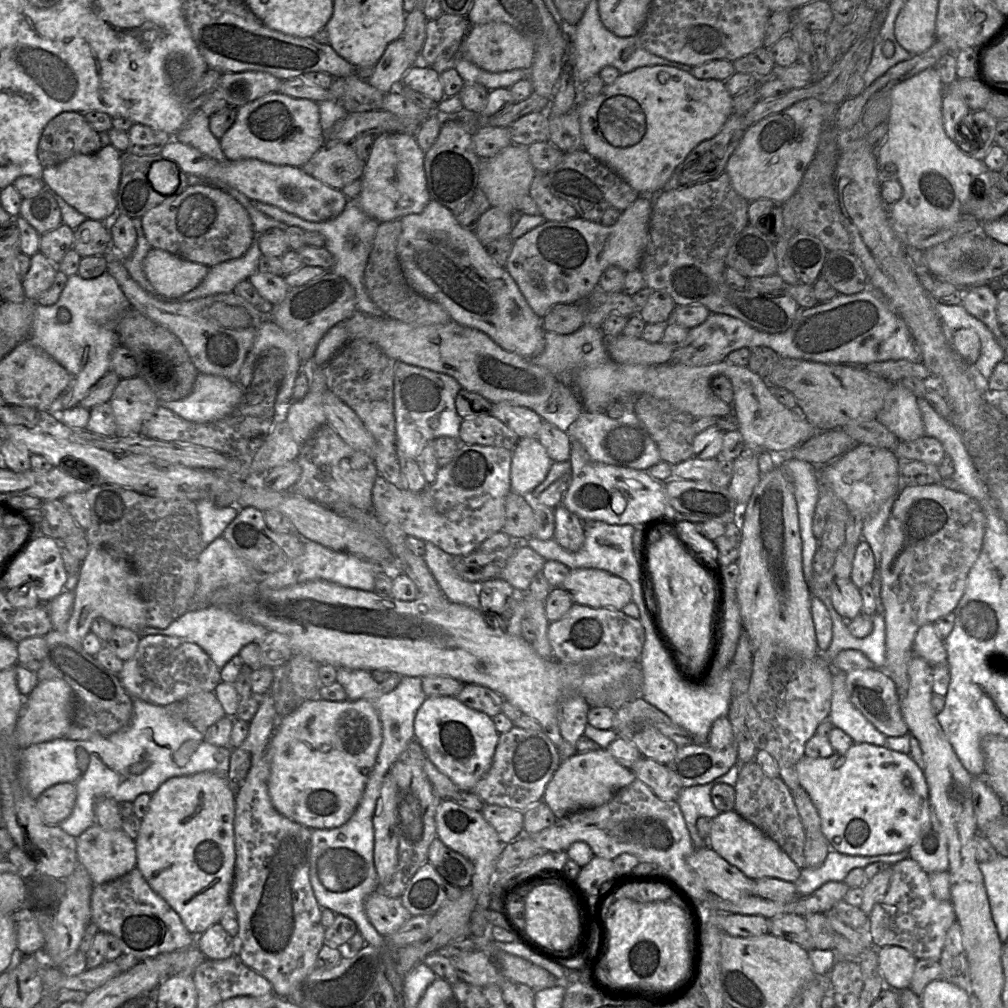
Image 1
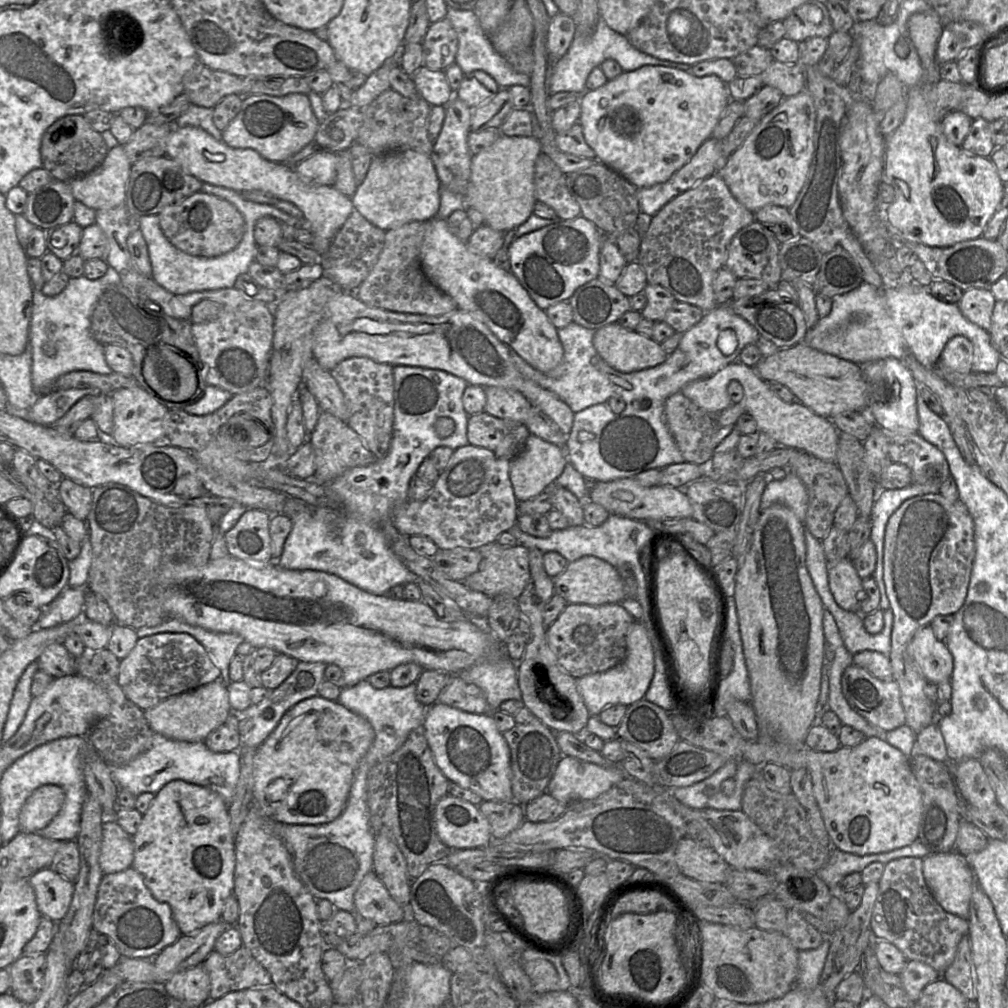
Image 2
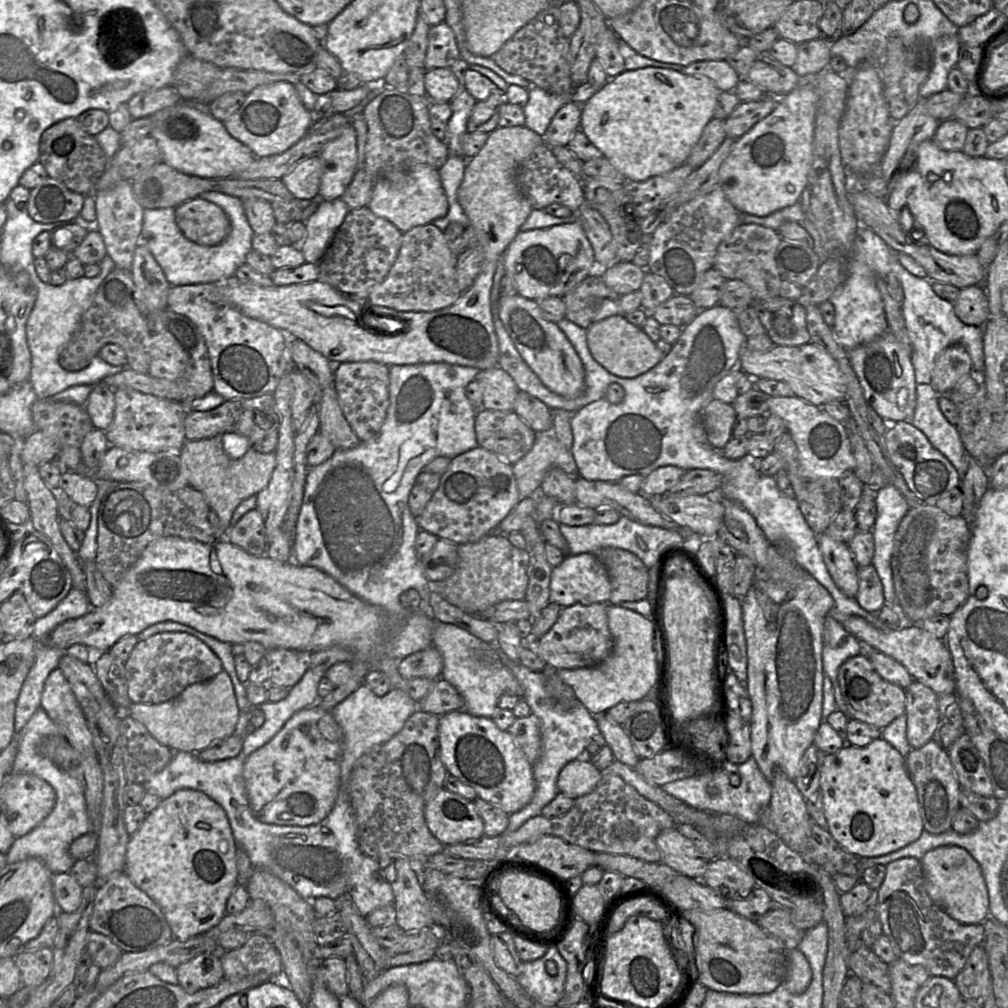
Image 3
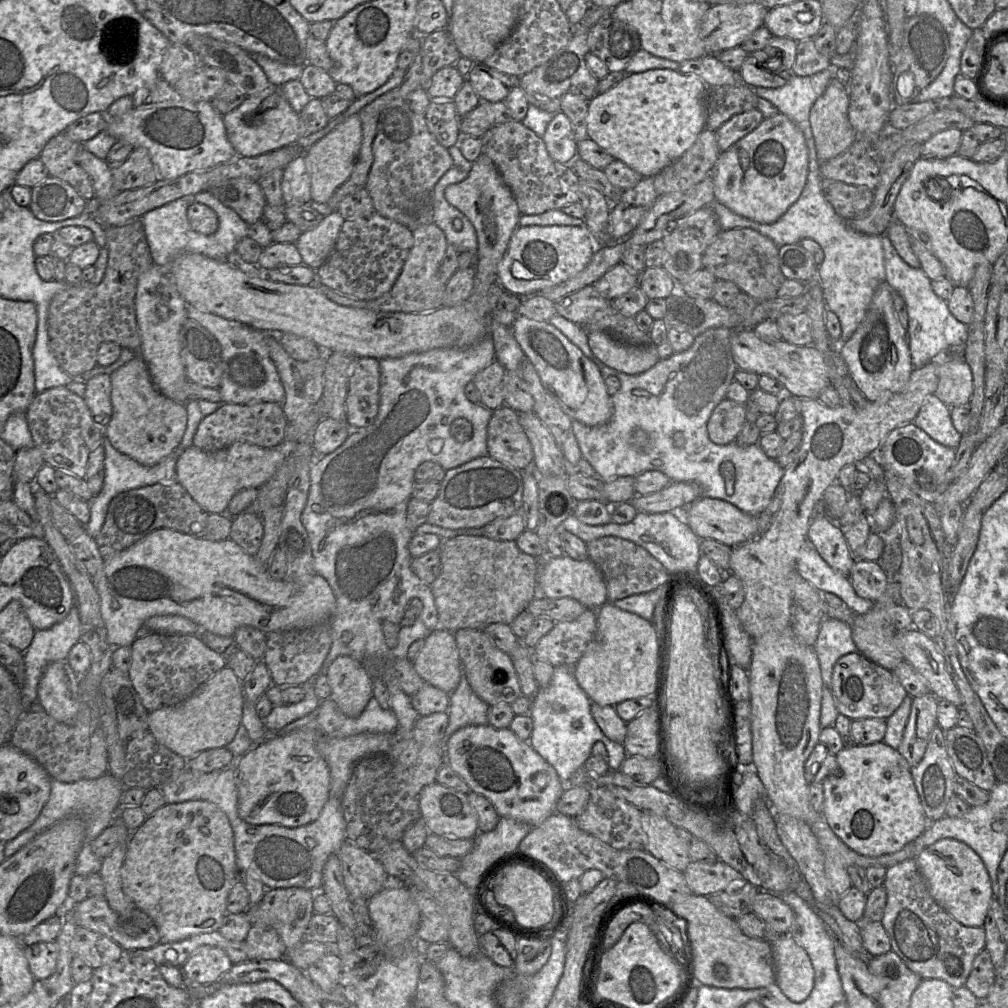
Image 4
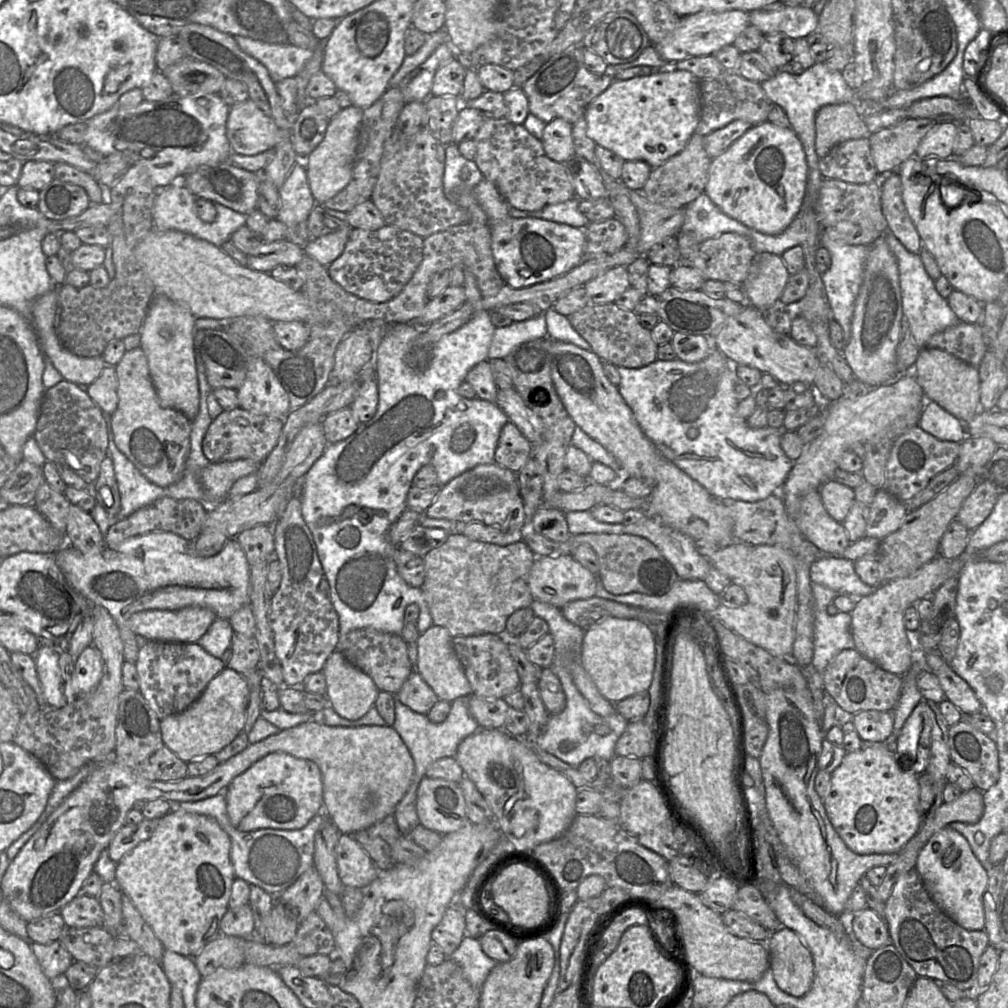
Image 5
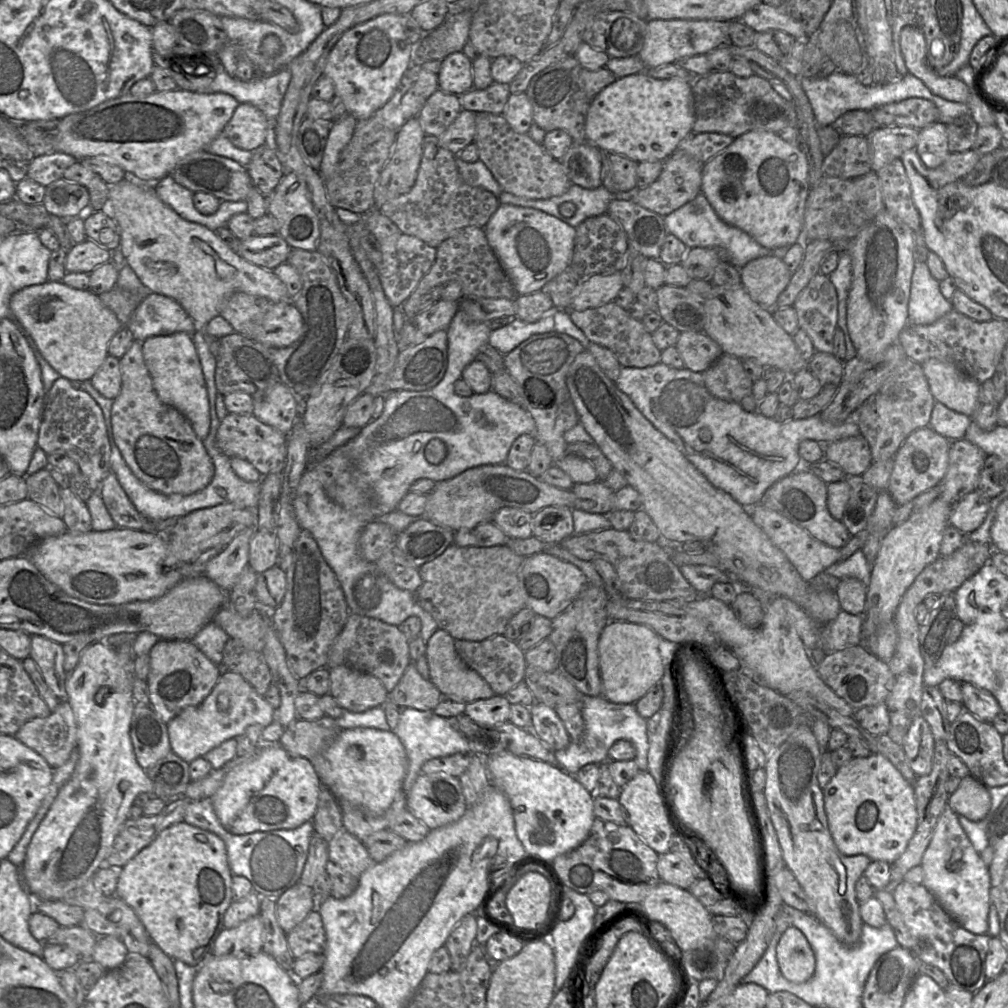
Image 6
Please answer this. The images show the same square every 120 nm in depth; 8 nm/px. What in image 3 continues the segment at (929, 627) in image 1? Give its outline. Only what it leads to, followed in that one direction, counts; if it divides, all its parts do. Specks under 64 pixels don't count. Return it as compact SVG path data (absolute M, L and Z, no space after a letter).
M832 607L829 616L840 622L843 627L860 640L864 646L892 657L900 662L918 680L937 694L955 692L954 665L946 643L927 632L919 624L907 624L901 628L879 629L858 615L844 615Z

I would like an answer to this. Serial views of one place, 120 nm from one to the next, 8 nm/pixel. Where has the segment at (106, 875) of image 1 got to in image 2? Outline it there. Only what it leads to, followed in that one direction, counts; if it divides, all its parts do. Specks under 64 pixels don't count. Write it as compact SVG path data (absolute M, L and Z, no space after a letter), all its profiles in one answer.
M114 818L102 823L102 839L99 867L103 875L123 871L132 866L134 846L132 836L127 834Z

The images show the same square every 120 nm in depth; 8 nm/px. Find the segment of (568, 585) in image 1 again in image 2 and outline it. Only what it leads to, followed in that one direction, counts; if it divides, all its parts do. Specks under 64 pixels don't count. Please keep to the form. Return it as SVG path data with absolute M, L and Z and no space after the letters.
M584 556L576 561L569 562L566 569L553 580L555 593L562 596L568 604L603 605L621 603L626 598L625 586L617 569L595 556Z

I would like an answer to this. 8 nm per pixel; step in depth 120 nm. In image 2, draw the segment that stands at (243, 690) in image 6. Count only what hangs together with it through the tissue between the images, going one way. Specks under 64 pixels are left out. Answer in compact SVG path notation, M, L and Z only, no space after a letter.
M217 679L162 700L144 710L144 716L154 733L176 741L199 742L204 741L213 730L223 725L230 711L227 685Z

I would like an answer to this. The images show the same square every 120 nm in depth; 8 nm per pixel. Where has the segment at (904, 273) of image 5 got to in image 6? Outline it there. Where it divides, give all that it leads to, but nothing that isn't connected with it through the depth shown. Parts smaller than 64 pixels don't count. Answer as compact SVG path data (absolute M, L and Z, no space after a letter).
M916 261L911 278L908 302L908 322L916 325L932 324L953 309L930 273L926 262Z

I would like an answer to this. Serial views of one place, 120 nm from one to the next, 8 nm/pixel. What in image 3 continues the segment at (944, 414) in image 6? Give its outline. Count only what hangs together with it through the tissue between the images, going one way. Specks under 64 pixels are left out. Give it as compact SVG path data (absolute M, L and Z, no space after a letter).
M917 384L917 405L912 424L921 430L930 443L956 468L962 479L971 456L966 452L956 426L952 425L939 408L940 394L931 384Z

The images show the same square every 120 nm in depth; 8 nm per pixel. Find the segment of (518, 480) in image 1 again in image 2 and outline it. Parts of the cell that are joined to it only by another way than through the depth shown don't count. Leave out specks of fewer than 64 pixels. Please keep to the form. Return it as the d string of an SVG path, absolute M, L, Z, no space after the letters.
M531 434L522 452L510 462L509 475L518 502L549 489L568 462L565 449Z

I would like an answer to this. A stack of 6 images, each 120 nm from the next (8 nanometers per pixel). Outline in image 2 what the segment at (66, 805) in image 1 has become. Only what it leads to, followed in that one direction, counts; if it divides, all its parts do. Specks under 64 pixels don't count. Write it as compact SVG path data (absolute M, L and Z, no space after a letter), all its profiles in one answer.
M45 784L35 789L21 809L20 831L36 833L47 827L62 809L64 801L65 792L58 785Z

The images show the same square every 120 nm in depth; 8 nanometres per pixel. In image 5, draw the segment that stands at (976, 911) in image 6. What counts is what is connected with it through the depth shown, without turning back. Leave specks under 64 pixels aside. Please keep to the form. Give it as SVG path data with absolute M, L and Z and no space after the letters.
M949 826L937 831L920 850L916 870L935 903L957 924L970 931L985 928L983 895L989 883L988 871L961 833Z

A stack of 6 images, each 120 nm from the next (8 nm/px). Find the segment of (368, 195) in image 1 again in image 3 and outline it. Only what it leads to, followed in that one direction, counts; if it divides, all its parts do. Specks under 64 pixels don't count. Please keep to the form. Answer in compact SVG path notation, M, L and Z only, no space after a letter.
M419 164L406 171L389 172L377 179L373 184L371 200L367 207L376 216L387 219L404 233L413 227L444 217L448 211L448 201L439 170Z

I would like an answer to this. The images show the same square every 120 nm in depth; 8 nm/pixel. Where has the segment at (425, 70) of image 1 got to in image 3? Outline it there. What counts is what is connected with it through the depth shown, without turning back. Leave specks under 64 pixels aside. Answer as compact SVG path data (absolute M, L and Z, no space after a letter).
M433 68L424 73L426 97L430 102L448 102L460 91L459 82L451 68Z

